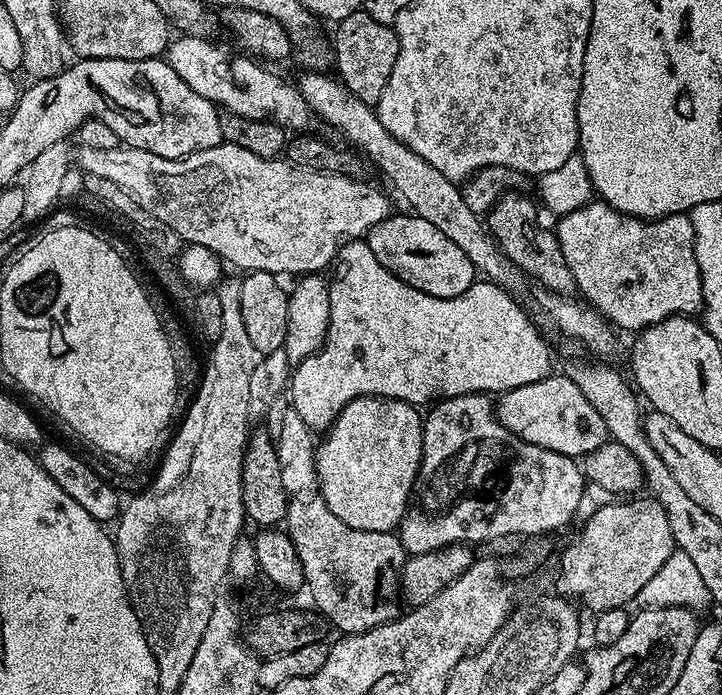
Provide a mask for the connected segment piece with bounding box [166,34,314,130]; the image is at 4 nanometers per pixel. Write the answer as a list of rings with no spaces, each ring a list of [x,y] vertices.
[[[180,34],[169,43],[166,59],[174,74],[194,90],[194,94],[202,94],[217,109],[234,114],[242,114],[242,118],[255,120],[273,120],[285,130],[304,130],[314,113],[309,108],[306,98],[302,98],[299,87],[288,80],[283,80],[276,72],[267,72],[259,59],[248,54],[231,56],[224,48],[215,48],[210,41],[204,40],[200,34]]]

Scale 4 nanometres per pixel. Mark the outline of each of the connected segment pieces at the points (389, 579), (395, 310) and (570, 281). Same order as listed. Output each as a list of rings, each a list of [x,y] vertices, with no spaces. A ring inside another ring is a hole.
[[[296,498],[289,503],[286,531],[294,542],[294,550],[298,550],[307,591],[312,591],[312,600],[317,604],[313,605],[320,615],[340,634],[369,632],[395,620],[402,612],[398,599],[401,595],[400,569],[406,559],[399,535],[395,531],[354,530],[354,526],[346,526],[338,514],[331,512],[324,500],[308,499],[312,498]]]
[[[349,240],[341,244],[336,251],[334,267],[331,269],[330,285],[330,326],[326,334],[326,342],[310,358],[295,365],[290,372],[290,393],[292,400],[290,406],[302,417],[302,422],[311,428],[313,433],[323,434],[331,428],[336,415],[344,409],[350,401],[359,396],[385,396],[387,400],[401,400],[407,404],[428,406],[433,402],[439,402],[449,396],[474,396],[477,394],[503,394],[518,386],[530,386],[530,382],[538,382],[546,378],[553,371],[552,356],[548,353],[548,344],[540,337],[538,329],[532,325],[532,320],[520,309],[520,304],[513,293],[505,288],[499,288],[491,282],[477,282],[471,284],[460,296],[454,298],[434,298],[414,286],[399,280],[393,272],[386,270],[378,258],[374,258],[374,250],[363,240]]]
[[[519,191],[504,193],[496,205],[486,213],[488,231],[496,239],[496,245],[520,268],[520,271],[532,276],[556,294],[572,294],[576,292],[574,274],[570,274],[570,266],[566,266],[566,258],[562,258],[562,246],[558,246],[558,238],[551,227],[540,224],[536,217],[536,208]]]

